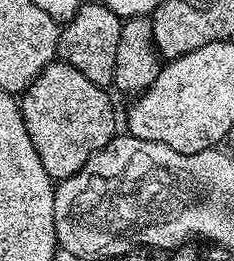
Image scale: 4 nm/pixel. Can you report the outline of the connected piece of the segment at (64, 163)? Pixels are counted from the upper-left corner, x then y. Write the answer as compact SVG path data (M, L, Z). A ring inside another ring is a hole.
M62 60L48 64L22 91L21 109L29 140L33 140L41 164L45 164L45 172L53 180L73 176L116 137L115 106L107 93L104 87L85 80L77 68Z

